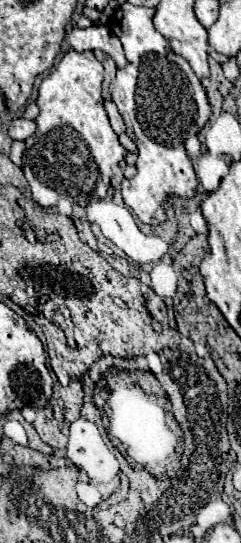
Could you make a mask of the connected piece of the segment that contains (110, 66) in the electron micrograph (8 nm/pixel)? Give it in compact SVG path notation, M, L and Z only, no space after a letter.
M94 51L94 55L102 61L102 65L104 65L104 80L102 83L102 96L103 99L109 99L111 97L109 93L109 88L112 79L115 77L115 73L117 71L116 63L114 63L114 59L110 57L110 55L106 55L104 51Z

